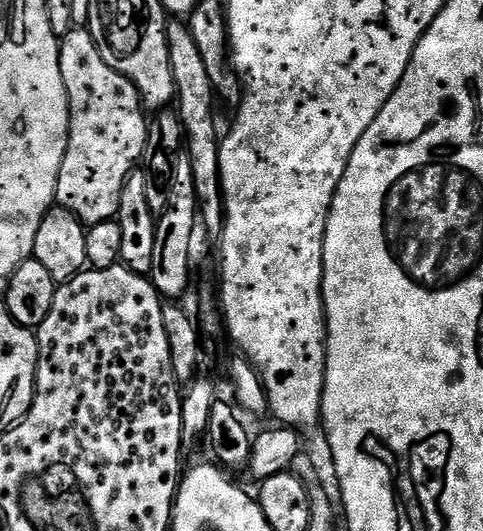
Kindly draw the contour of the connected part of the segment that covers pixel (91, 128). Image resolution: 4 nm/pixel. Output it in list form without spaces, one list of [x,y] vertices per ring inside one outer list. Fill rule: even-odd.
[[[73,27],[72,31],[67,32],[61,39],[60,69],[62,82],[66,82],[68,109],[70,110],[70,134],[66,158],[62,158],[62,170],[58,174],[56,204],[70,210],[70,214],[79,218],[81,224],[91,226],[111,220],[119,213],[120,195],[124,189],[124,183],[128,181],[128,175],[131,172],[137,171],[138,165],[144,159],[150,120],[146,115],[144,105],[140,103],[140,95],[134,82],[118,74],[118,70],[106,66],[102,54],[98,54],[98,46],[87,27]]]

